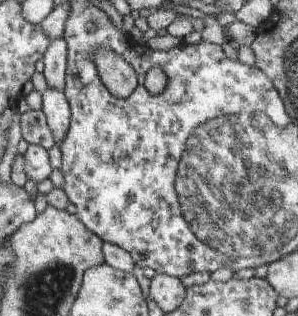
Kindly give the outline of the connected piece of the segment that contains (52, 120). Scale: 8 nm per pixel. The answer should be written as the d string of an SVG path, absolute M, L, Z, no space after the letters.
M56 88L45 89L43 96L43 108L47 124L54 136L54 144L60 147L64 143L70 129L72 113L71 103L63 90Z

